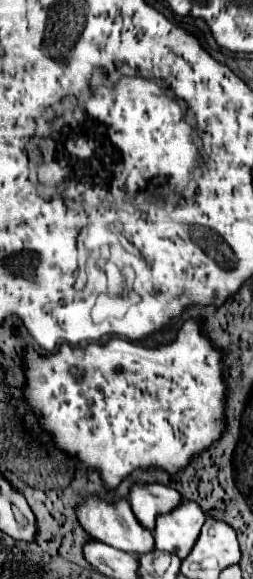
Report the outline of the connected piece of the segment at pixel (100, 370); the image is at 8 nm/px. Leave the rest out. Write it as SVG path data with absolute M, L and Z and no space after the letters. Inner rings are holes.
M186 321L178 333L176 333L176 339L170 341L170 343L162 343L158 347L144 347L144 345L138 345L138 343L132 343L132 341L126 341L126 339L120 339L120 337L112 337L108 339L108 343L100 345L100 343L90 343L86 347L72 347L72 345L60 345L60 349L56 353L50 353L50 355L40 355L32 345L28 345L24 349L24 355L22 355L22 361L24 361L24 385L26 385L26 391L24 391L24 401L26 405L36 413L42 415L42 429L44 433L50 435L52 443L56 445L58 451L66 453L68 457L74 457L78 459L84 469L92 469L92 471L98 471L102 483L104 483L104 489L108 493L112 493L122 479L126 479L128 475L132 475L134 471L142 469L162 469L166 473L178 473L180 469L186 469L188 463L192 461L192 457L204 453L210 449L210 445L214 441L218 441L226 429L226 415L224 415L224 405L226 405L226 391L228 391L228 385L224 381L224 369L222 369L222 357L220 357L220 351L212 347L212 341L208 337L204 337L200 333L200 327L196 321Z

